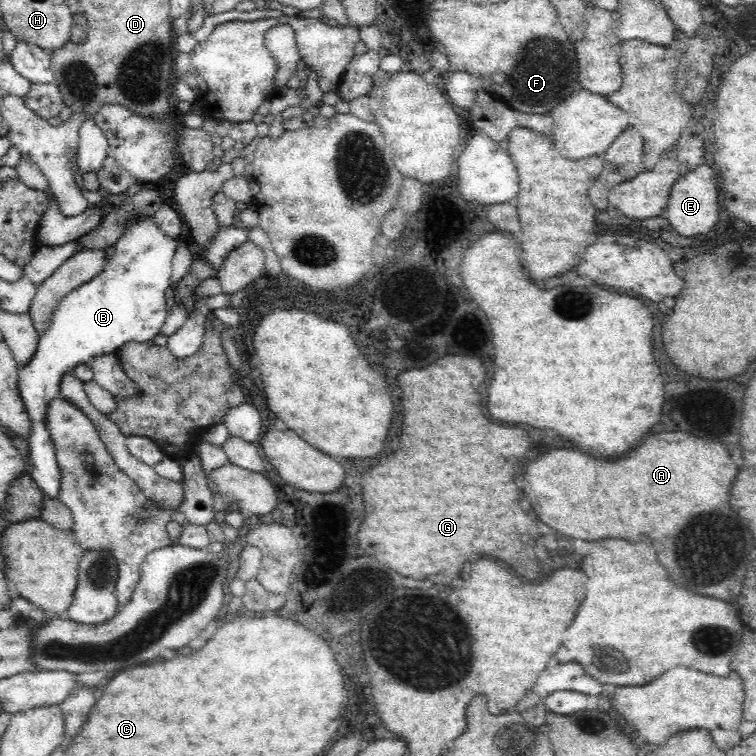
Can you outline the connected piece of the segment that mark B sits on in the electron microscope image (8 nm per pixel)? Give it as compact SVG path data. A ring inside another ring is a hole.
M152 217L134 219L132 226L112 246L115 250L114 254L107 260L102 272L98 272L92 280L88 280L82 286L78 286L76 290L68 292L60 300L54 314L50 316L48 328L42 332L39 338L33 359L24 368L19 368L18 388L31 420L29 439L27 440L28 460L25 460L28 461L27 472L46 497L57 498L58 490L60 490L60 469L58 469L56 457L52 453L54 445L50 441L48 429L44 427L46 404L54 398L54 394L58 394L59 382L62 378L66 374L72 374L78 364L88 364L97 356L116 353L123 344L130 341L138 343L153 341L160 346L167 346L169 336L161 334L161 328L169 315L164 296L171 283L172 261L178 248L177 242L178 239L169 238L160 231Z

